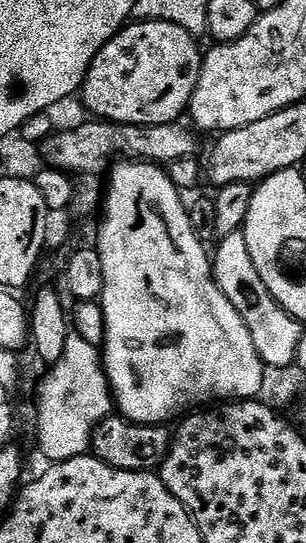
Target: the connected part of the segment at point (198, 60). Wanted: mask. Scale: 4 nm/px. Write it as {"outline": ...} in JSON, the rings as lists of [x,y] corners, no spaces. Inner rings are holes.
{"outline":[[[132,21],[97,52],[81,87],[81,99],[94,117],[108,122],[120,122],[126,126],[148,126],[180,121],[188,113],[191,97],[197,88],[199,73],[203,67],[203,54],[196,39],[185,28],[172,22]]]}

